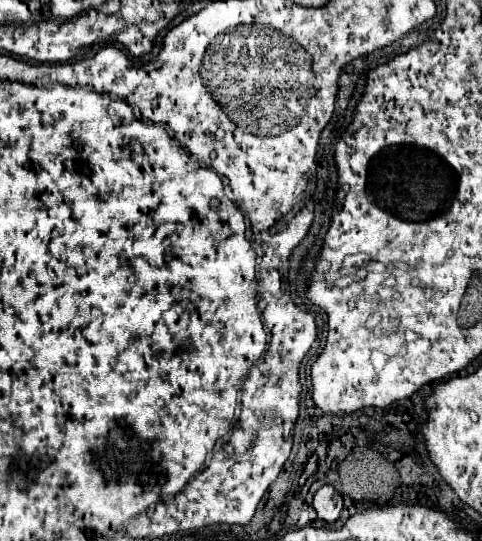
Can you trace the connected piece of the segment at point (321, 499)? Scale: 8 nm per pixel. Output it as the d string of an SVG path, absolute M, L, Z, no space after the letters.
M322 486L312 502L316 514L326 522L336 522L342 510L342 494L334 486Z

